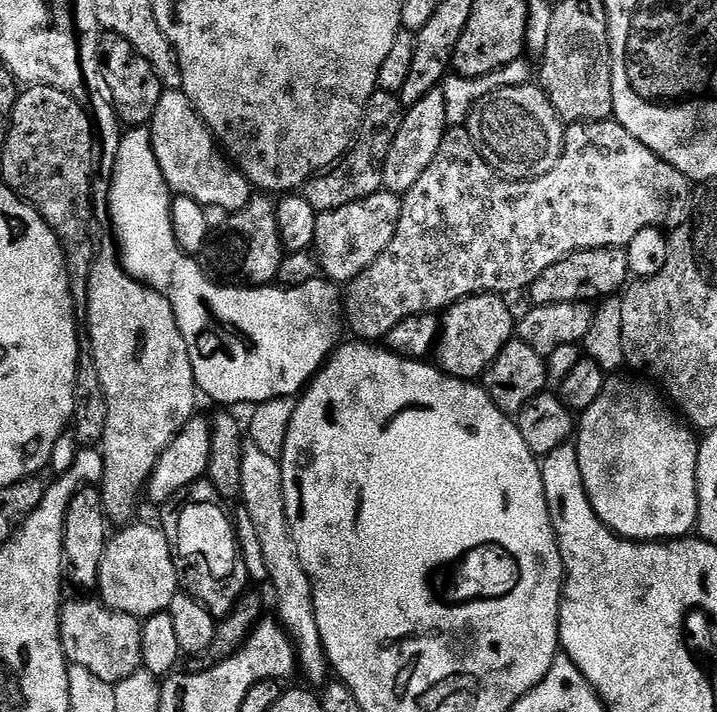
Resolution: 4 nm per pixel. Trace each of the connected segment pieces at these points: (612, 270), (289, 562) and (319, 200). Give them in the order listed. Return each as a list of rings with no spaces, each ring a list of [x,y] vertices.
[[[595,248],[585,252],[575,252],[574,255],[566,257],[562,262],[550,266],[550,270],[543,272],[532,283],[531,303],[538,305],[600,302],[607,297],[615,297],[629,283],[629,280],[628,253],[625,249]]]
[[[251,442],[245,443],[242,450],[240,494],[242,506],[249,512],[255,533],[258,534],[259,545],[262,546],[262,555],[268,571],[267,583],[272,584],[273,590],[276,591],[276,608],[284,615],[282,623],[296,647],[299,671],[301,673],[304,671],[304,676],[310,683],[323,685],[329,679],[327,676],[330,676],[330,665],[328,655],[324,653],[322,638],[318,634],[318,622],[312,601],[312,583],[298,559],[298,550],[294,546],[292,532],[288,528],[280,461],[268,457]]]
[[[379,90],[374,93],[366,106],[364,120],[360,124],[356,139],[352,141],[351,148],[336,163],[322,172],[317,172],[303,185],[302,195],[306,202],[310,202],[310,206],[314,206],[318,214],[353,204],[362,198],[370,198],[370,194],[384,188],[386,154],[390,154],[390,146],[394,146],[394,137],[402,127],[405,111],[397,93]]]

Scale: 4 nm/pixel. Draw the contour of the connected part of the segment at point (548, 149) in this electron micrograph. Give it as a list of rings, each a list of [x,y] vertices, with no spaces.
[[[532,82],[482,98],[468,116],[466,127],[482,158],[506,180],[531,182],[545,176],[554,170],[564,149],[566,124],[543,88]]]

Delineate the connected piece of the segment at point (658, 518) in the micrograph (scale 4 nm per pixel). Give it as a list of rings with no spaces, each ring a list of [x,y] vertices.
[[[612,374],[605,379],[602,394],[598,394],[598,402],[594,402],[594,406],[590,406],[579,417],[578,431],[574,436],[574,447],[578,454],[578,466],[582,474],[584,489],[590,498],[590,506],[594,506],[594,514],[598,514],[600,521],[610,531],[616,533],[617,536],[623,536],[625,540],[663,542],[687,537],[691,533],[688,531],[693,531],[696,528],[696,519],[698,518],[698,454],[700,453],[700,440],[697,433],[665,403],[659,391],[657,391],[658,393],[651,392],[646,385],[639,384],[636,380],[627,380],[622,375]]]

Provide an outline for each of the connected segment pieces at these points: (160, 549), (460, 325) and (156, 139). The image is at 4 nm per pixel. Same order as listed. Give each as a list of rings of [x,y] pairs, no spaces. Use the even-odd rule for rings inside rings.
[[[136,524],[124,526],[119,529],[116,537],[113,535],[107,541],[105,552],[102,554],[100,573],[98,574],[98,599],[110,610],[147,618],[166,612],[170,602],[174,602],[177,592],[181,591],[182,581],[179,572],[176,571],[176,563],[170,550],[170,542],[159,527],[151,528],[148,524]]]
[[[481,292],[478,296],[467,296],[465,300],[457,300],[448,305],[440,321],[440,339],[434,349],[435,359],[440,359],[439,367],[447,376],[453,376],[455,380],[479,381],[494,362],[494,358],[502,354],[502,350],[514,336],[514,316],[512,320],[508,302],[503,296]]]
[[[183,90],[164,91],[162,98],[158,98],[158,110],[154,110],[150,127],[154,158],[158,158],[158,166],[162,166],[162,174],[176,196],[194,198],[205,208],[222,206],[230,214],[243,210],[251,202],[252,185],[216,143]]]

